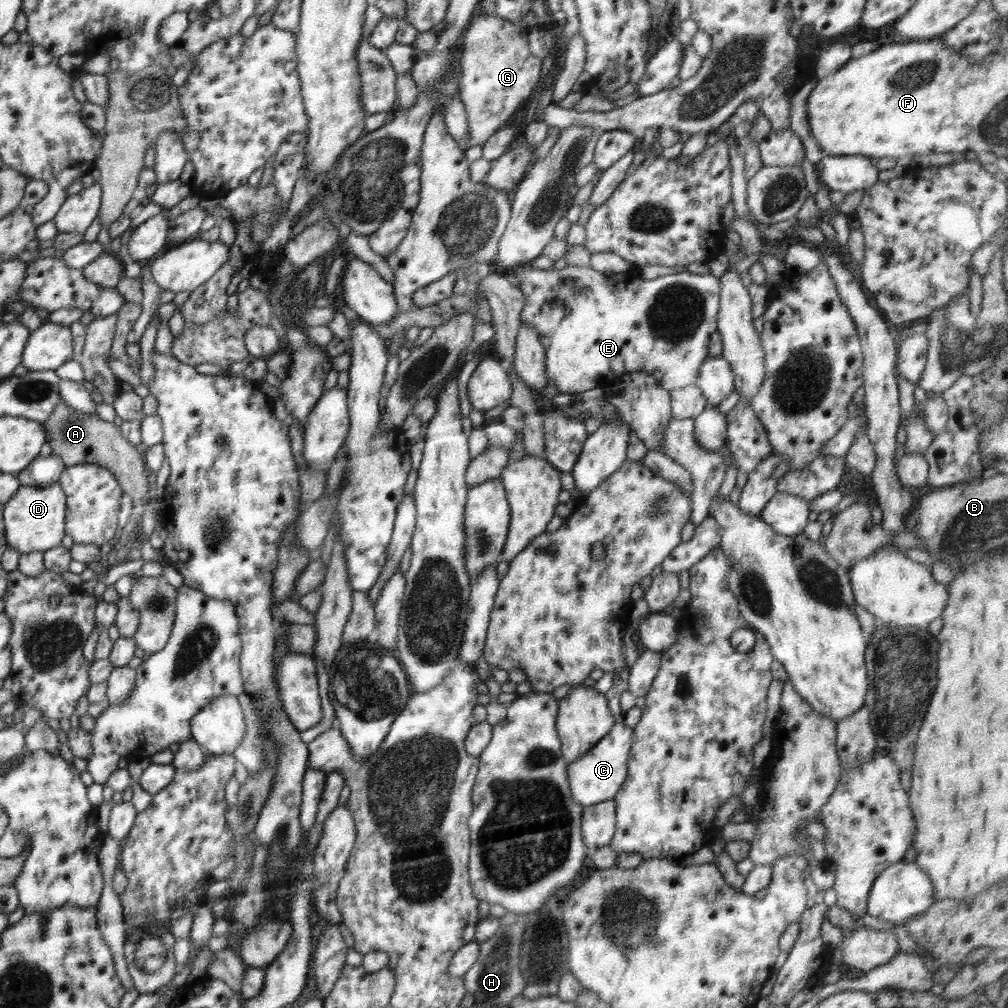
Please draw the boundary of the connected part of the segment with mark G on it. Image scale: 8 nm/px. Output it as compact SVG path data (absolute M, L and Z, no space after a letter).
M480 16L474 19L463 40L459 97L468 118L467 146L483 145L492 133L539 88L543 60L529 50L531 28L504 22L498 16Z

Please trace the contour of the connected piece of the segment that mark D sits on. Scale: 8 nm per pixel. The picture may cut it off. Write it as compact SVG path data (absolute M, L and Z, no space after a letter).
M60 484L40 487L21 486L5 503L4 520L8 547L21 554L50 550L64 538L64 516L68 516L68 496Z

